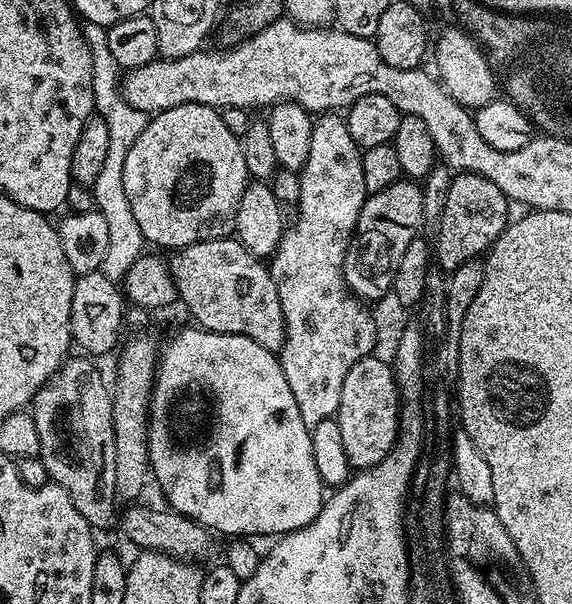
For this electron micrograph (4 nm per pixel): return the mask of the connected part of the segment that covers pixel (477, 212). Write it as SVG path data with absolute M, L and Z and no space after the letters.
M459 173L452 176L449 195L445 199L445 211L434 234L433 257L445 271L461 267L467 260L479 259L490 250L491 244L502 235L509 224L507 217L509 199L497 187L479 173Z

